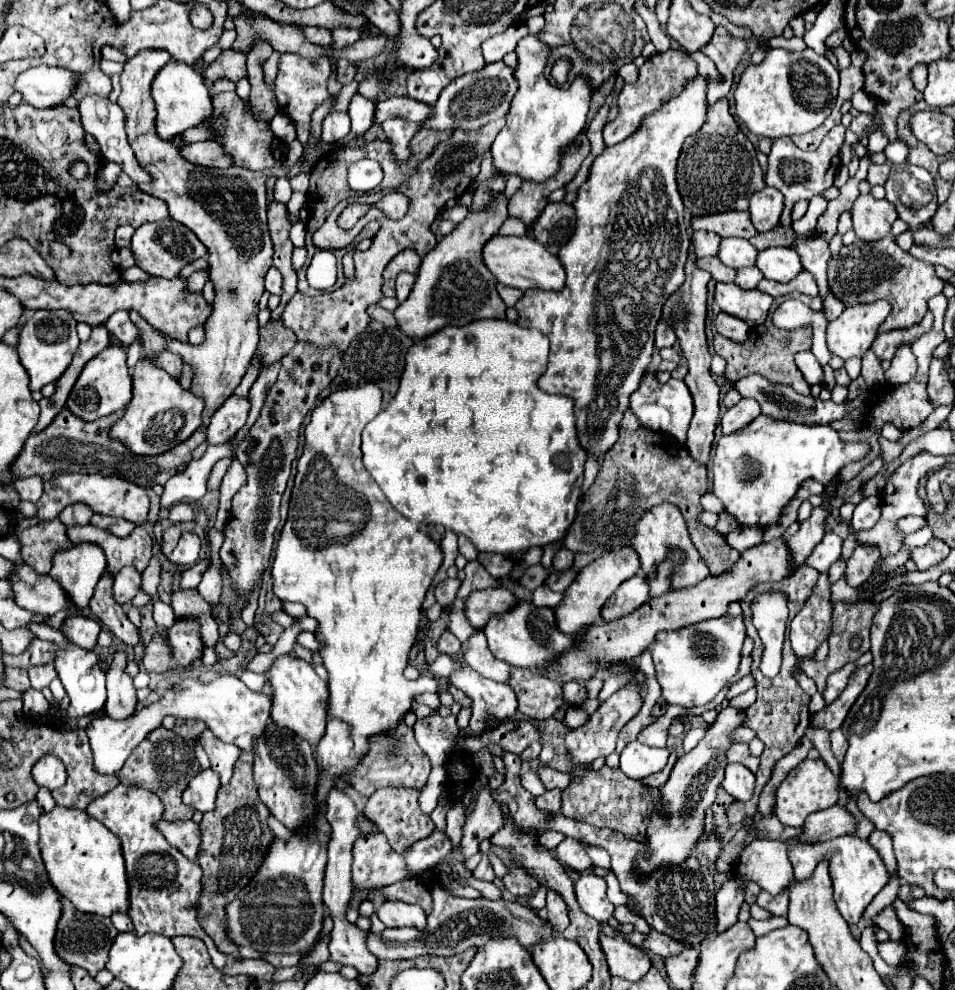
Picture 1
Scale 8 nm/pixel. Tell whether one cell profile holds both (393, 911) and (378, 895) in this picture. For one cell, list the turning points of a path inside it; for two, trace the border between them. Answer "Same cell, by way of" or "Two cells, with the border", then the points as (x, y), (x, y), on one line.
Two cells, with the border (378, 905), (384, 901), (397, 900), (399, 902), (407, 902), (407, 904), (420, 906), (427, 916)

